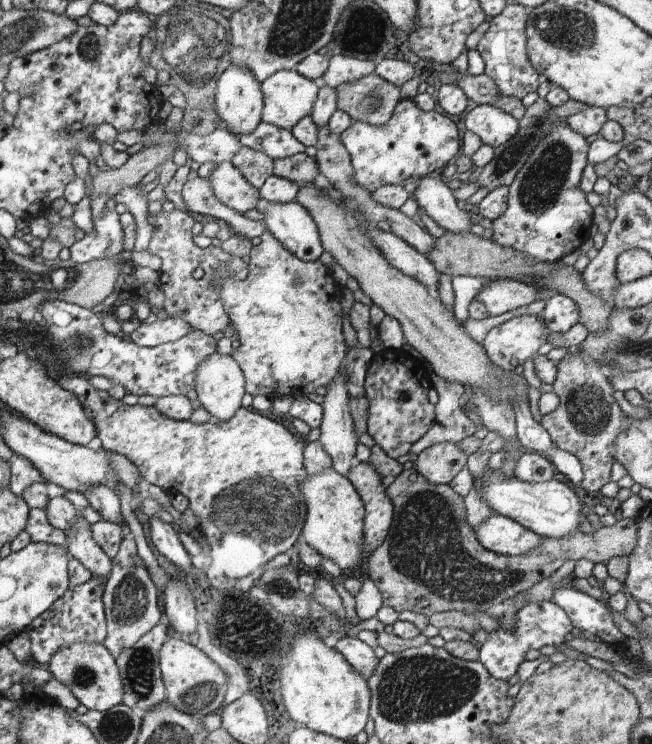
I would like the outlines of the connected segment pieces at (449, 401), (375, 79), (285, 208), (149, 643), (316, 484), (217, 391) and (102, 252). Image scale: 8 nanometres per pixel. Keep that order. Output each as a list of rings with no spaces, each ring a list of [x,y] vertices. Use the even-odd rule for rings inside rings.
[[[432,373],[432,382],[434,382],[434,389],[436,389],[440,396],[440,401],[436,404],[436,418],[434,418],[434,424],[432,424],[432,428],[428,430],[426,436],[422,436],[418,442],[412,444],[409,452],[414,455],[420,455],[426,448],[434,446],[434,444],[442,444],[442,442],[458,443],[460,440],[474,435],[481,427],[478,417],[474,413],[468,413],[462,410],[460,404],[458,404],[458,400],[462,394],[460,384],[448,382],[448,380],[440,378],[440,376],[437,376],[435,373]]]
[[[374,73],[340,84],[335,90],[337,109],[346,112],[353,121],[370,125],[386,124],[400,101],[400,89]]]
[[[256,200],[256,209],[262,214],[266,229],[289,252],[304,262],[319,260],[325,252],[314,218],[296,202],[276,203]]]
[[[158,624],[148,630],[131,648],[122,650],[122,653],[116,658],[119,672],[123,678],[124,699],[122,703],[125,706],[138,708],[146,714],[150,708],[154,708],[156,704],[160,704],[160,702],[167,699],[167,691],[159,668],[160,648],[167,640],[166,626]]]
[[[326,470],[322,474],[307,474],[300,482],[308,502],[308,519],[304,524],[304,542],[314,548],[322,557],[329,558],[340,570],[354,570],[362,560],[364,544],[364,506],[358,492],[350,480],[336,470]]]
[[[214,352],[196,370],[195,390],[212,420],[226,422],[241,408],[246,394],[245,379],[232,355]]]
[[[104,209],[103,218],[94,220],[94,227],[98,228],[96,232],[90,232],[83,236],[82,240],[75,242],[70,246],[70,262],[74,265],[83,265],[95,259],[111,257],[123,251],[124,234],[119,222],[119,215],[115,210]]]

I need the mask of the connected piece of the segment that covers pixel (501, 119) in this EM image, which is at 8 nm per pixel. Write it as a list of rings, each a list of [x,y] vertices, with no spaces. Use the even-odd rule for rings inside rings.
[[[492,105],[471,107],[464,118],[466,129],[480,138],[482,145],[494,149],[504,146],[520,130],[519,121],[514,116]]]

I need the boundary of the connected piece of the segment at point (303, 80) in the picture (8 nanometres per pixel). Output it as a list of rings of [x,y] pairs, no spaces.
[[[294,69],[280,70],[261,84],[264,94],[262,122],[287,130],[311,115],[320,87]]]

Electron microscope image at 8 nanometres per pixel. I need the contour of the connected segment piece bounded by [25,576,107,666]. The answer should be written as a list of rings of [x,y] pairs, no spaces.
[[[91,576],[86,584],[72,588],[70,586],[64,595],[52,604],[48,611],[38,616],[31,627],[25,631],[26,638],[29,638],[31,664],[35,666],[47,666],[62,646],[70,646],[74,642],[94,642],[103,644],[107,634],[107,619],[105,607],[102,601],[102,586],[96,576]]]

